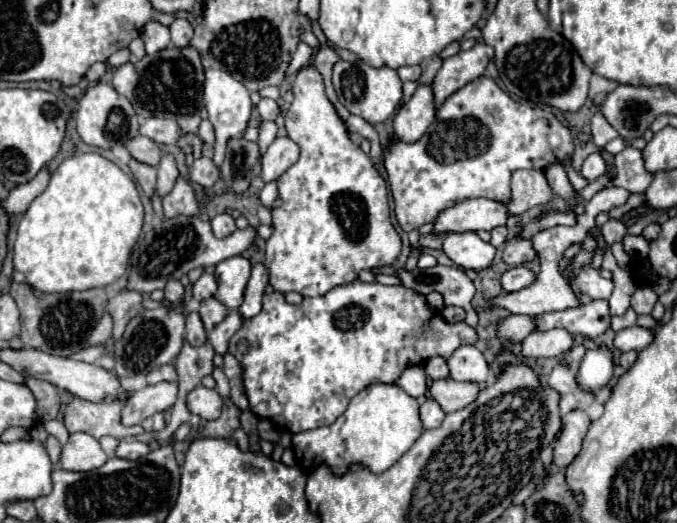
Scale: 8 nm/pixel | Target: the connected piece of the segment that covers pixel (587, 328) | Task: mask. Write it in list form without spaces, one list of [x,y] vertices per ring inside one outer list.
[[[598,298],[562,312],[540,314],[536,316],[536,320],[538,320],[538,330],[566,328],[570,334],[596,338],[610,326],[610,308],[608,300]]]

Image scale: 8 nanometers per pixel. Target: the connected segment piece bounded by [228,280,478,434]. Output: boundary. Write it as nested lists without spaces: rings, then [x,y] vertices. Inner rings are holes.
[[[352,282],[336,286],[326,296],[304,298],[302,304],[292,306],[284,300],[284,294],[264,294],[262,310],[254,318],[248,318],[242,328],[232,336],[228,352],[242,364],[244,392],[252,412],[258,418],[268,418],[278,428],[288,432],[302,432],[332,424],[348,406],[350,398],[370,384],[392,384],[400,378],[408,364],[422,364],[432,356],[448,358],[458,346],[474,344],[476,330],[464,322],[448,324],[436,312],[430,312],[426,298],[406,286],[382,286]],[[238,342],[248,342],[248,352],[238,352]]]

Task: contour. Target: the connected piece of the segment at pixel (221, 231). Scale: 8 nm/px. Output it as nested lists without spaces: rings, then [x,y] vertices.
[[[218,214],[216,218],[210,220],[210,224],[212,224],[212,232],[216,238],[226,238],[236,230],[234,218],[230,214]]]

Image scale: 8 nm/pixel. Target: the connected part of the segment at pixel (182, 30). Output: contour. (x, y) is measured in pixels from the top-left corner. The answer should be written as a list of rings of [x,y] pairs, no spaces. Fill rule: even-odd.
[[[176,18],[176,20],[170,24],[172,46],[176,46],[176,48],[190,46],[192,34],[194,34],[194,28],[192,28],[192,24],[190,24],[188,20],[184,20],[184,18]]]

